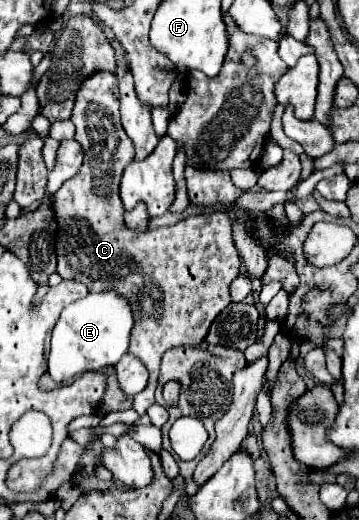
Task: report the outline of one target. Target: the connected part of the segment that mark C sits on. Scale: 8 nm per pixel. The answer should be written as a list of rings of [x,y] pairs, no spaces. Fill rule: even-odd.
[[[96,72],[86,78],[76,94],[76,104],[72,112],[72,122],[76,124],[76,140],[84,148],[84,164],[80,172],[66,180],[62,188],[54,194],[52,210],[58,220],[58,238],[56,238],[56,256],[58,256],[58,274],[64,280],[76,280],[86,284],[88,292],[108,292],[114,290],[126,298],[132,306],[134,326],[130,332],[128,352],[142,360],[148,368],[148,386],[134,396],[134,410],[142,416],[148,406],[154,404],[154,390],[160,370],[162,354],[176,346],[198,346],[204,342],[210,324],[214,318],[232,302],[230,300],[230,282],[240,274],[240,256],[232,240],[230,218],[224,212],[198,214],[180,220],[174,226],[158,228],[158,234],[138,234],[124,226],[124,206],[120,202],[120,178],[124,168],[134,160],[134,144],[128,134],[122,130],[120,112],[118,112],[118,78],[110,72]]]

